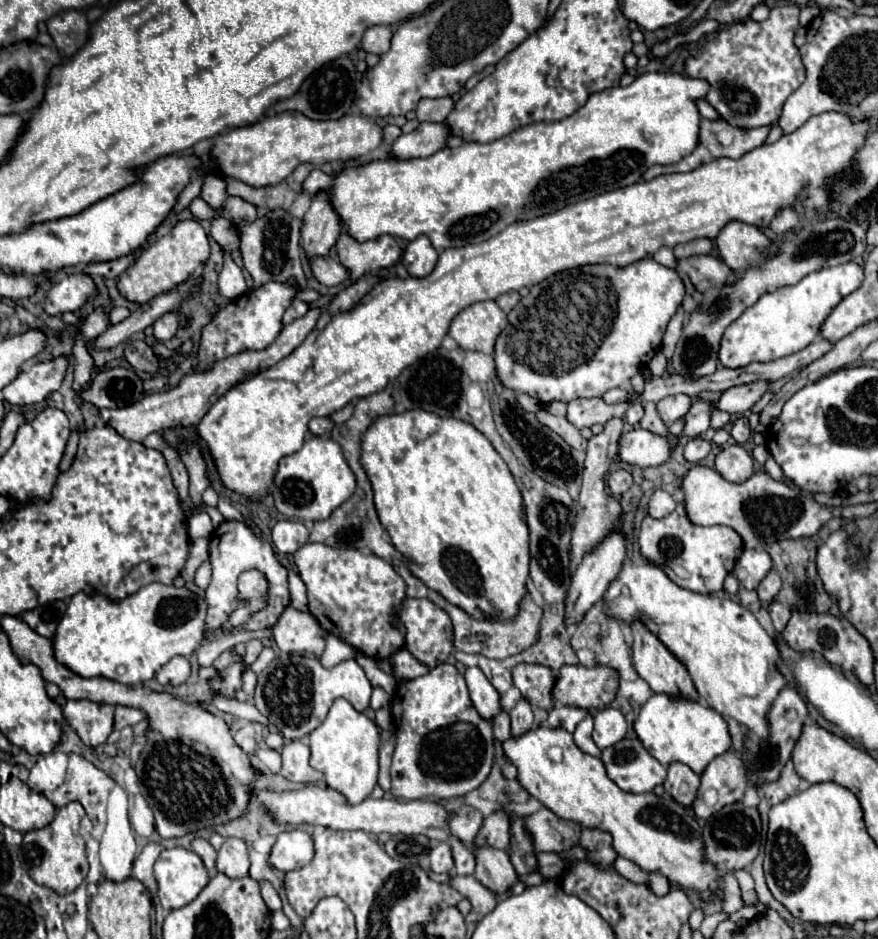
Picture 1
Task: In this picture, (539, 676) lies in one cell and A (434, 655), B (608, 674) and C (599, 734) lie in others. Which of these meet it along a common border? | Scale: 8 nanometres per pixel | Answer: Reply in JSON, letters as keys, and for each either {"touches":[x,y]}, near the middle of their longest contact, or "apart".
{"A":"apart","B":{"touches":[553,688]},"C":"apart"}

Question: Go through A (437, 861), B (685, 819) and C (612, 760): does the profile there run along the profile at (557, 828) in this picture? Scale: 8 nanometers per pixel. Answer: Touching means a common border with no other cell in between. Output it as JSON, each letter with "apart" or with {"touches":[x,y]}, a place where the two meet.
{"A":"apart","B":{"touches":[562,817]},"C":"apart"}

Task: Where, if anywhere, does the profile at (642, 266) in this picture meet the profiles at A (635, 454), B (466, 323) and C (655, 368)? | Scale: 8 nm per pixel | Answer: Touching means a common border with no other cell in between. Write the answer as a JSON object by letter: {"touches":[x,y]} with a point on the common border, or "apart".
{"A":"apart","B":{"touches":[500,333]},"C":{"touches":[651,359]}}

